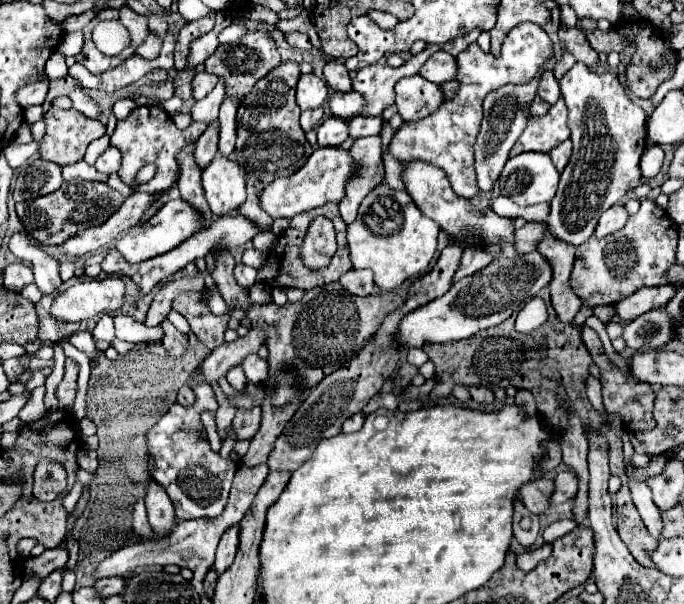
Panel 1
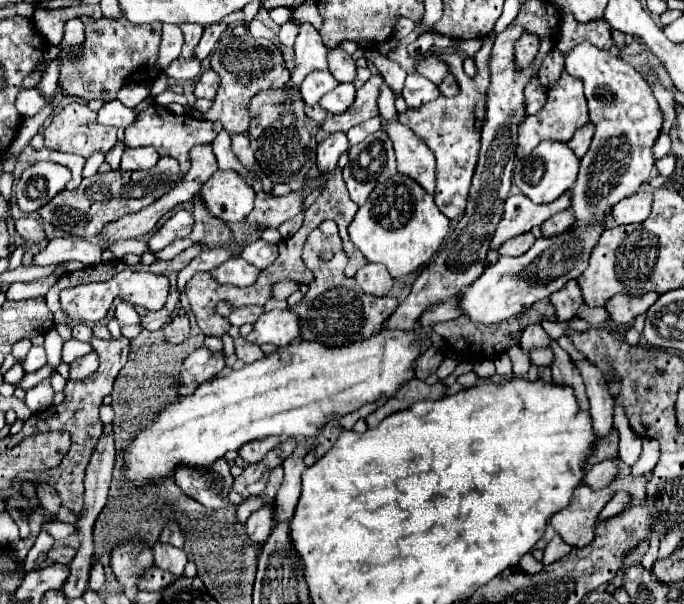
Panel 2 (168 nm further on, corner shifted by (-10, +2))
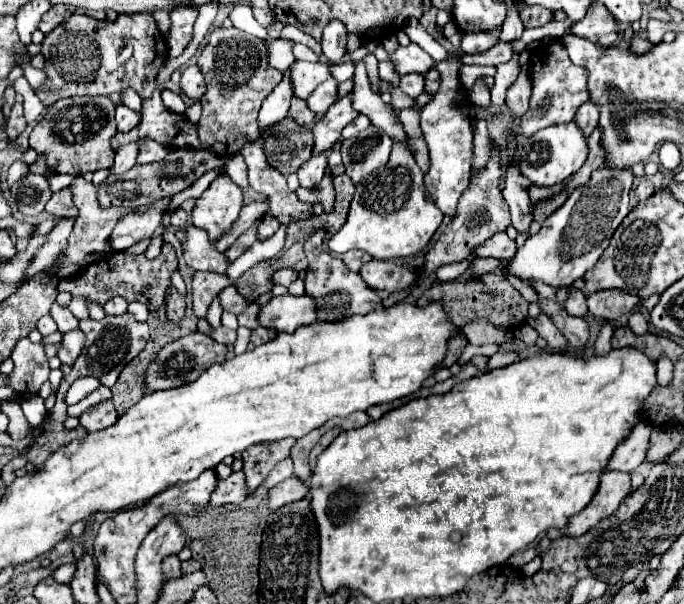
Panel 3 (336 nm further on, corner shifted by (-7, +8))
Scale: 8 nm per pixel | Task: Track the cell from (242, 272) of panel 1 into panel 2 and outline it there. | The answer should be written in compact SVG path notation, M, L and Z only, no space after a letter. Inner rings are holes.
M230 258L222 266L210 270L212 278L218 284L232 284L232 286L250 286L256 282L260 270L248 264L244 258Z

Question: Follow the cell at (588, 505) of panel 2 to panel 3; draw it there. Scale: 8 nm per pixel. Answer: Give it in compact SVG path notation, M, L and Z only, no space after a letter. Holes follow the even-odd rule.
M603 472L601 484L599 484L595 496L591 498L591 504L587 504L587 508L583 508L583 512L571 516L571 520L567 520L569 522L567 526L551 528L549 532L546 532L546 536L549 536L551 540L555 540L559 536L571 536L571 538L583 536L597 522L611 516L629 492L631 492L631 476L629 474Z

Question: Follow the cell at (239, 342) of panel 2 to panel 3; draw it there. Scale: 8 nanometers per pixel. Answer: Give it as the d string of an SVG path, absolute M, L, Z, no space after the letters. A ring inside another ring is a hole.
M221 326L221 328L217 328L217 330L211 332L211 338L215 338L221 344L235 344L237 334L235 334L235 330L229 330L229 328Z

